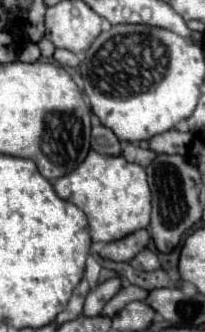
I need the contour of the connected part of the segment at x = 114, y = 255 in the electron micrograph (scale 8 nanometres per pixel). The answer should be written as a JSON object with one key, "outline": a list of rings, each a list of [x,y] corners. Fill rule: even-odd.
{"outline":[[[139,229],[137,233],[129,233],[129,237],[123,237],[121,241],[111,241],[107,243],[99,255],[103,259],[111,261],[131,261],[141,249],[145,249],[149,243],[147,239],[147,229]]]}

